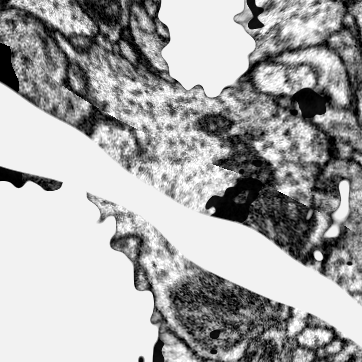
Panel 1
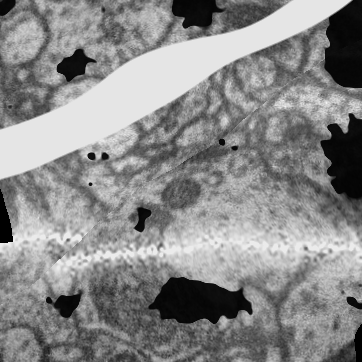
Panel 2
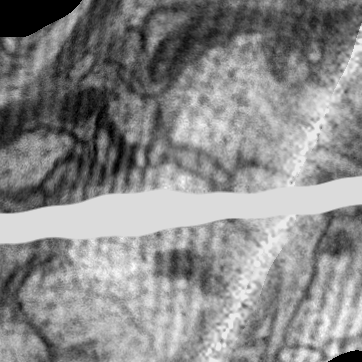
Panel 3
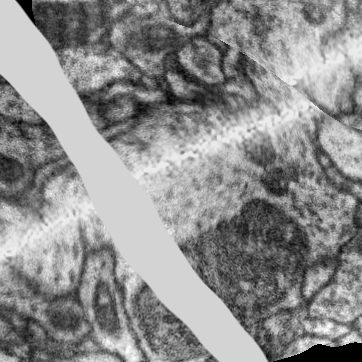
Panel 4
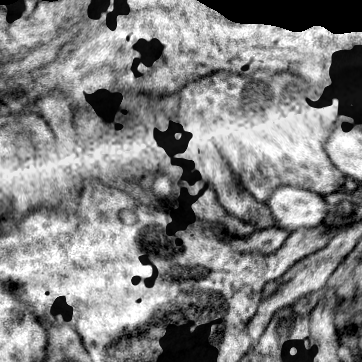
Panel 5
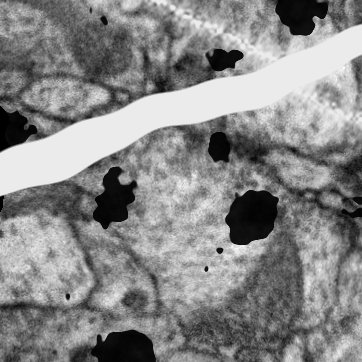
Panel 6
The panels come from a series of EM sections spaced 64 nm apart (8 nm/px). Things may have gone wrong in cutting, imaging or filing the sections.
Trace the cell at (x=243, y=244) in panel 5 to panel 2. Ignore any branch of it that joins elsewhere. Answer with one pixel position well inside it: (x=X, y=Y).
(x=130, y=164)

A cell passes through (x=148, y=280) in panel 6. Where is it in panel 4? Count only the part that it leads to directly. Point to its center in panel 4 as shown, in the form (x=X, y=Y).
(x=98, y=292)

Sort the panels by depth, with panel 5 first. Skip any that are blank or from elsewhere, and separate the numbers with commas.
5, 2, 4, 3, 1, 6

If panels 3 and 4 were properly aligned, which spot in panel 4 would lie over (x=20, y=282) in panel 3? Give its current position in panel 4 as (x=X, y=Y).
(x=46, y=180)

